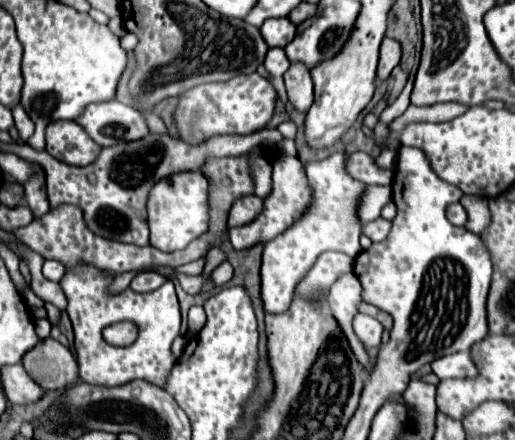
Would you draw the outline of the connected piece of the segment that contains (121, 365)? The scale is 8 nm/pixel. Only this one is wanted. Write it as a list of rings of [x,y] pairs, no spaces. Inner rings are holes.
[[[78,262],[72,266],[60,286],[68,298],[66,312],[70,314],[74,326],[74,348],[80,364],[80,376],[84,382],[94,386],[122,386],[132,380],[152,380],[162,386],[170,368],[174,366],[170,346],[180,332],[180,308],[174,292],[174,284],[168,280],[162,288],[152,294],[138,294],[126,288],[120,294],[110,292],[110,284],[114,282],[114,274],[100,270],[92,264]],[[116,322],[132,322],[138,328],[138,340],[130,346],[118,348],[110,346],[102,340],[102,330]]]

